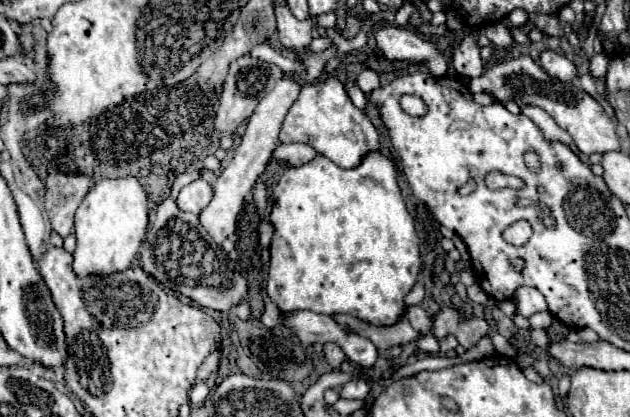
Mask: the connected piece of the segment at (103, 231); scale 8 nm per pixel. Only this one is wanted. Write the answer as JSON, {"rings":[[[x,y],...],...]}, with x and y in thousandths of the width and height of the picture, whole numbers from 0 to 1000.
{"rings":[[[217,427],[154,436],[119,508],[122,595],[116,604],[116,652],[122,662],[176,662],[176,652],[202,647],[217,619],[233,532],[233,465]]]}

